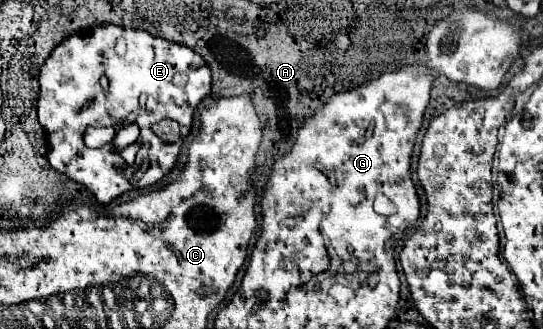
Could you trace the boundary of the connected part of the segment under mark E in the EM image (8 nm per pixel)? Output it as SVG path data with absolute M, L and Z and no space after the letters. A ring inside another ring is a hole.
M101 25L101 27L91 27L85 35L71 35L71 37L67 37L67 39L63 39L63 43L61 45L57 45L53 51L51 51L51 55L47 57L47 61L43 63L43 67L41 67L41 73L39 73L39 87L41 87L41 93L39 93L39 103L37 103L37 115L39 115L39 123L41 123L41 127L45 129L45 135L47 135L47 141L49 141L49 149L47 149L47 159L49 159L49 163L51 163L51 167L53 169L57 169L57 171L61 171L61 173L65 173L67 177L71 177L73 181L77 181L77 183L83 183L93 195L95 195L95 199L101 203L101 205L107 205L109 201L113 201L115 197L119 197L121 193L125 193L125 191L131 191L131 189L135 189L135 187L141 187L141 165L143 165L143 161L145 159L149 159L149 167L145 169L145 173L147 173L147 183L157 183L159 179L163 179L171 169L173 169L173 165L175 165L175 161L177 161L177 157L179 157L179 143L163 143L155 133L153 133L153 125L155 123L159 123L161 119L173 119L173 121L177 121L179 123L179 127L181 127L181 137L185 137L187 133L189 133L189 129L191 129L191 119L193 119L193 111L195 111L195 107L201 103L201 99L205 97L205 95L209 95L209 91L211 91L211 71L209 71L209 67L207 67L207 63L205 63L205 59L201 57L201 55L197 55L193 49L189 49L189 47L185 47L183 43L173 43L173 41L167 41L167 39L161 39L161 37L155 37L155 35L149 35L147 31L141 31L141 29L133 29L133 27L117 27L117 25ZM101 77L107 77L107 81L109 81L109 87L107 87L107 93L101 89L101 85L99 85L99 79ZM141 95L145 95L145 105L141 105L139 103L139 97ZM93 103L93 109L95 109L95 123L101 123L101 121L105 121L105 123L101 123L101 125L97 126L113 126L119 121L125 121L127 117L127 113L129 111L139 111L139 117L137 117L137 125L141 127L141 151L137 153L137 159L135 159L135 165L131 165L131 167L127 167L127 163L119 157L119 153L115 151L115 149L111 149L111 147L99 147L99 149L87 149L85 145L83 145L83 133L85 133L85 129L88 126L96 126L89 125L87 123L87 115L83 115L83 109L85 107L89 107Z

